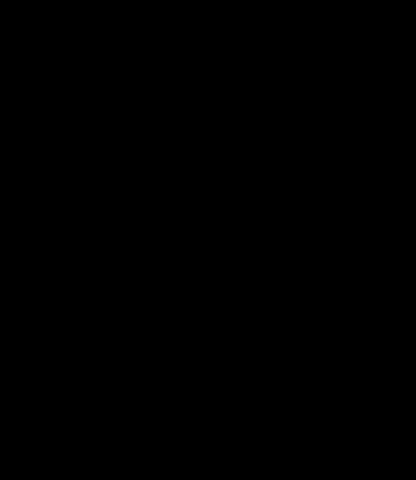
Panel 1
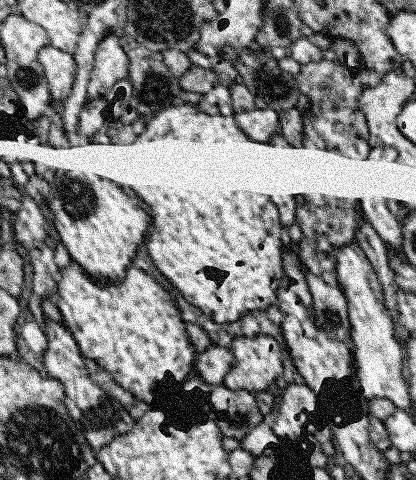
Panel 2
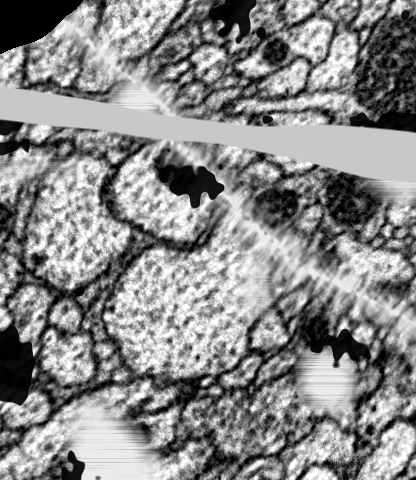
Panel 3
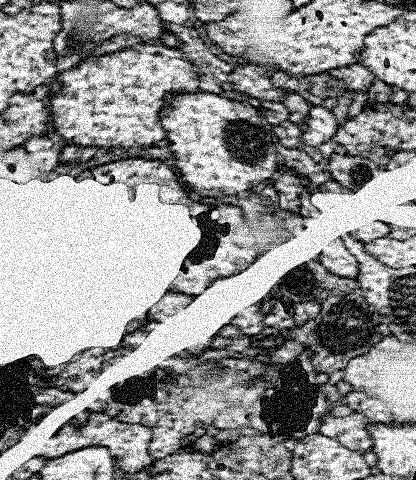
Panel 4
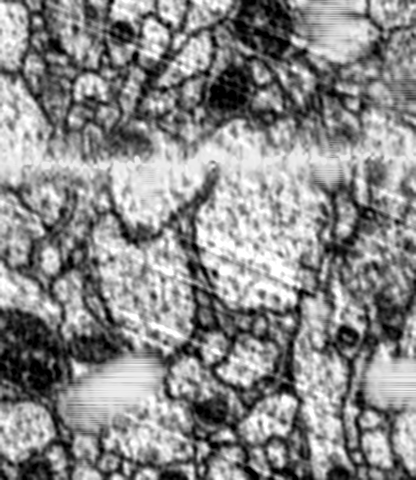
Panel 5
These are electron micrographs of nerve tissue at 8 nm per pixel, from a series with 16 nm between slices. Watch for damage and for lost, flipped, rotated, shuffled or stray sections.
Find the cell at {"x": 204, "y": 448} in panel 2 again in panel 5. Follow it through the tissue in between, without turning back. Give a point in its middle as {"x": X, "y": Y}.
{"x": 140, "y": 421}

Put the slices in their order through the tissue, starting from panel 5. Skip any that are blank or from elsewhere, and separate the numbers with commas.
5, 4, 3, 2

